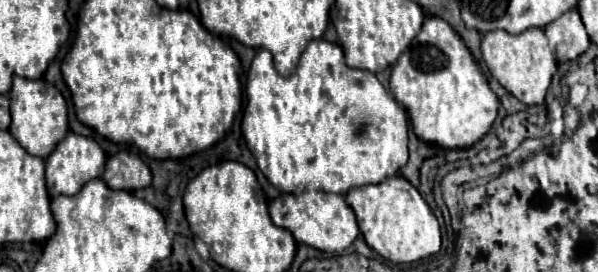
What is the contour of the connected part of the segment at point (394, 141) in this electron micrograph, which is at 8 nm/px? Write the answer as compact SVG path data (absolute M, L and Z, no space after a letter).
M314 39L308 43L300 57L298 69L290 77L278 75L270 51L260 49L256 53L248 71L242 135L266 179L282 193L316 189L346 195L350 187L380 183L380 179L396 175L408 161L406 109L382 87L374 73L348 67L344 63L342 47L324 39Z

